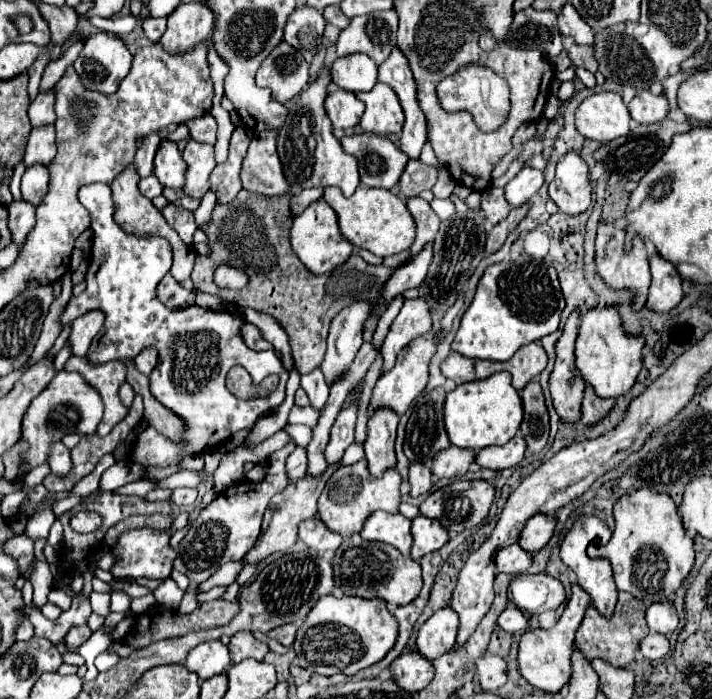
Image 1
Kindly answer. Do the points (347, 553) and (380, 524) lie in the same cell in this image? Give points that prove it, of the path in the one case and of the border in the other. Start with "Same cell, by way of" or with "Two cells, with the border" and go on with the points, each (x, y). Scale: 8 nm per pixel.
Two cells, with the border (359, 534), (363, 539), (369, 541), (380, 541), (393, 545), (402, 554), (410, 556)

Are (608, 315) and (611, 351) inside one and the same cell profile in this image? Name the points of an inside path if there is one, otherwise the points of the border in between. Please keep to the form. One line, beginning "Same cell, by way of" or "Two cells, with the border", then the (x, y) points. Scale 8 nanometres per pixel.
Same cell, by way of (611, 333)

